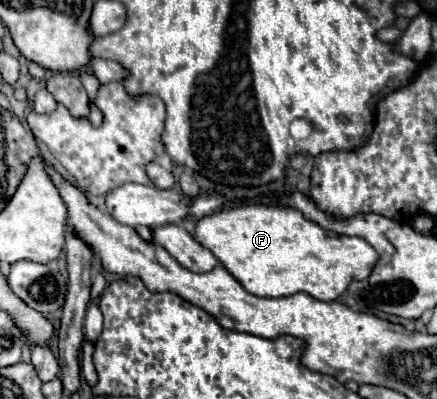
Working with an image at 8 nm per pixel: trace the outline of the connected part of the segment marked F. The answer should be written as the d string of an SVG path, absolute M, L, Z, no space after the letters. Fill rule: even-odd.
M236 206L228 210L218 210L210 216L204 216L196 222L194 238L208 248L220 264L248 290L256 296L292 296L294 292L306 292L316 300L336 300L350 280L362 280L370 274L372 266L378 260L376 250L362 238L342 236L332 230L324 230L318 224L306 220L296 208L280 206Z

